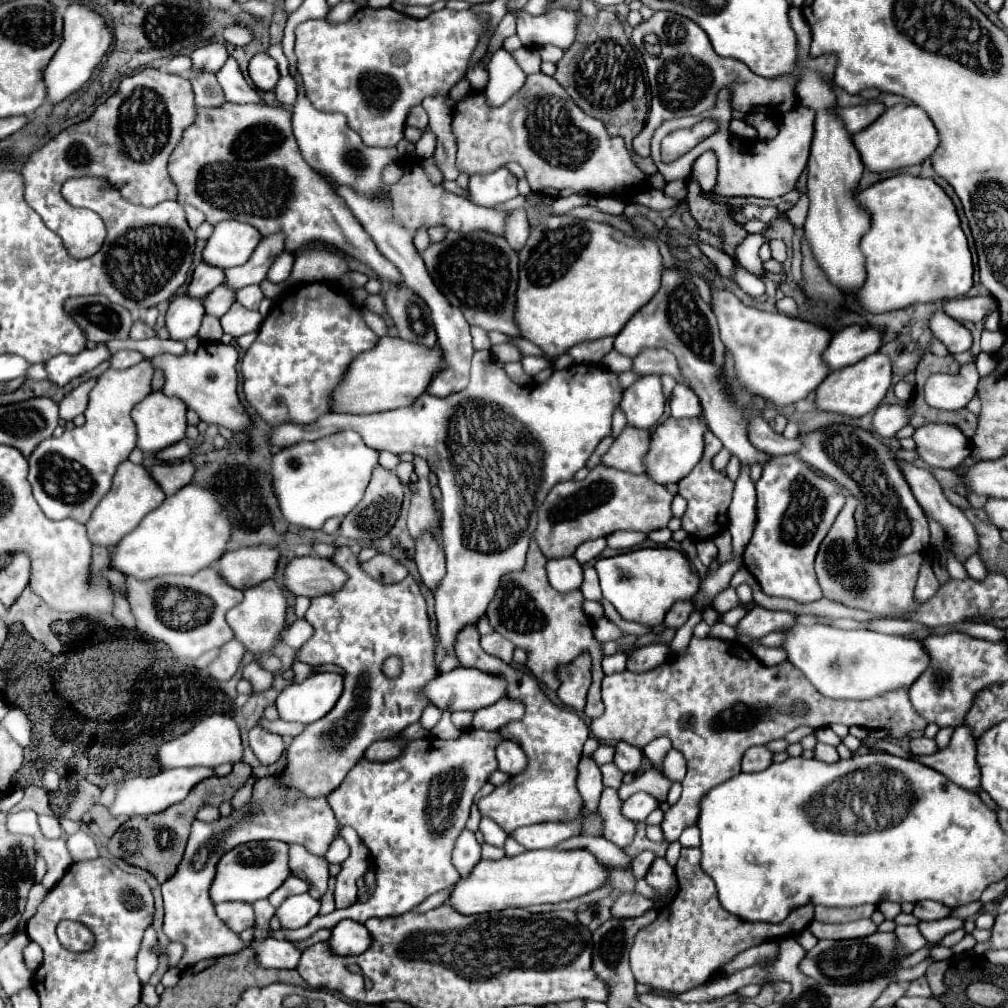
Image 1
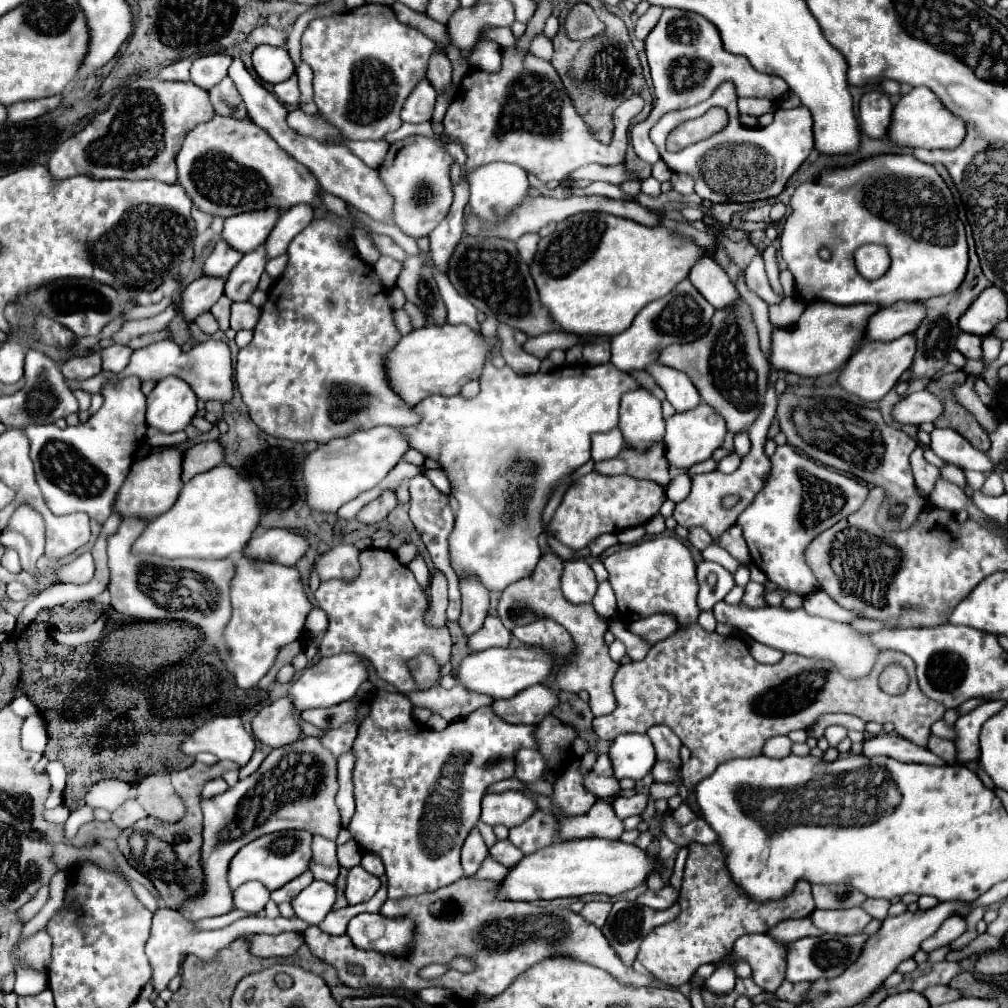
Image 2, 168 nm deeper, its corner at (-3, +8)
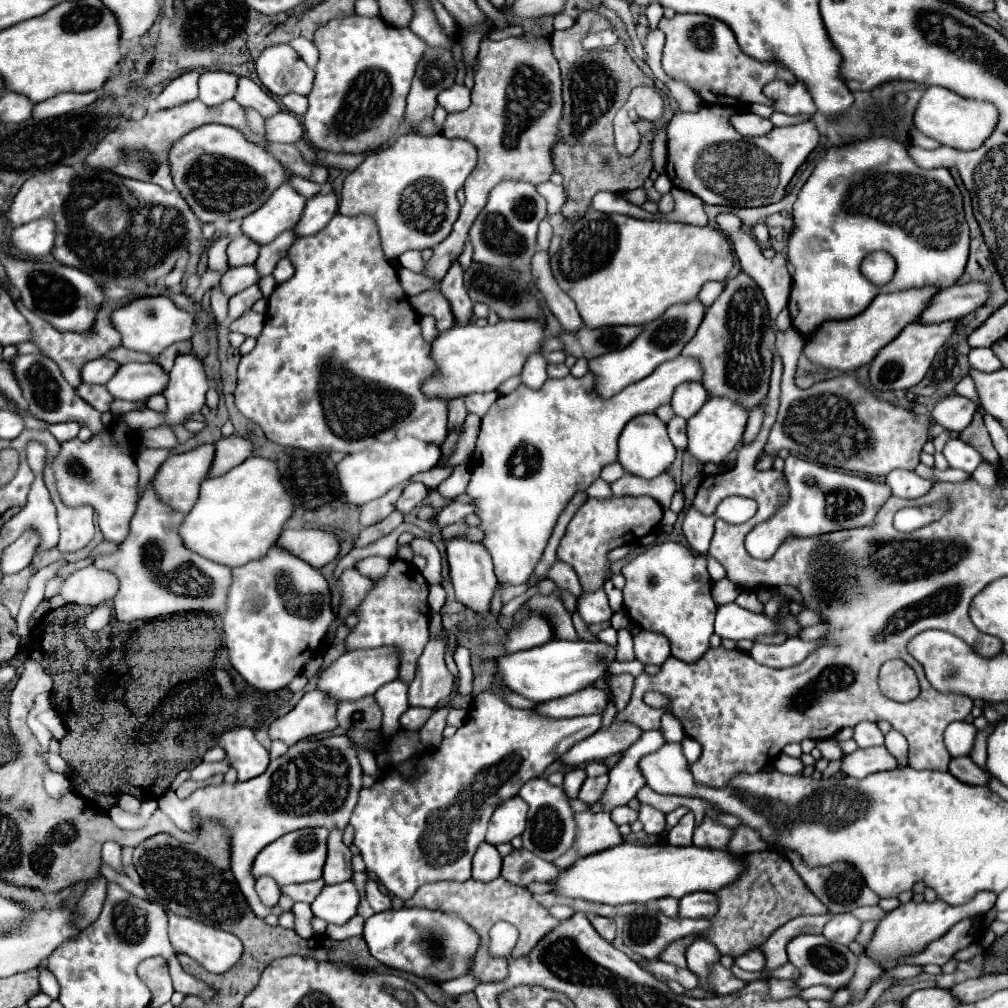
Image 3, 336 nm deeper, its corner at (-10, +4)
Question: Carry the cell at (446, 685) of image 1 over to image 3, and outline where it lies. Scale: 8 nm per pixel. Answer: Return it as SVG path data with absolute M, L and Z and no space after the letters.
M549 640L541 646L497 658L497 674L501 676L503 684L515 694L529 698L533 702L545 702L587 688L589 684L607 674L605 666L613 660L615 648L609 648L603 642Z

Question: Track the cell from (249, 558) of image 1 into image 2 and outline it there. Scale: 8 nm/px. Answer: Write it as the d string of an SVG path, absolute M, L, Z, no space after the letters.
M270 528L254 536L246 546L246 556L258 556L260 560L270 560L286 566L294 566L310 548L310 542L296 532L284 528Z

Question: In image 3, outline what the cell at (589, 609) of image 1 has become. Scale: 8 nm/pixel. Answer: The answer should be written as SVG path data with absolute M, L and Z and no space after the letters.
M609 580L605 582L605 592L607 592L607 598L609 598L609 606L613 608L613 612L619 612L623 608L623 594L621 590L617 590Z

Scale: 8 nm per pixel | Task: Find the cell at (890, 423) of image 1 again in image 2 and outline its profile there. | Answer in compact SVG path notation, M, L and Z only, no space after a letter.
M928 390L910 394L906 398L902 398L896 406L894 406L894 420L898 420L900 424L924 424L924 422L934 422L938 416L942 416L944 412L944 402L930 394Z

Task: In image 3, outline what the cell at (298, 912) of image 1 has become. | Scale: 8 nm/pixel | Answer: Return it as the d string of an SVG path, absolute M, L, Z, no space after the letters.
M341 882L333 886L323 886L321 894L311 902L311 910L317 918L331 924L345 924L357 914L359 892L353 882Z

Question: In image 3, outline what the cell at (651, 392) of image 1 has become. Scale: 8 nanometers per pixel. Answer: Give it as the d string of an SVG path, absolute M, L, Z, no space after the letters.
M641 414L635 416L635 420L629 420L629 424L625 424L619 436L619 462L623 464L625 472L643 478L655 478L661 472L665 472L673 460L675 460L675 446L671 444L667 428L657 418L657 414Z

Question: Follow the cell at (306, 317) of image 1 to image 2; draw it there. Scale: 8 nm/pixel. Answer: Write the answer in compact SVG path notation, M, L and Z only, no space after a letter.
M314 220L306 230L302 230L288 246L288 256L290 262L284 270L284 274L274 282L274 286L268 292L268 300L262 306L262 316L258 320L258 324L254 326L254 338L252 342L242 348L236 356L236 384L238 384L238 392L242 394L244 404L248 406L250 418L254 420L254 424L264 432L270 434L274 438L286 438L292 442L318 442L318 444L326 444L332 438L344 438L350 436L358 430L368 430L368 428L376 428L376 426L412 426L418 424L420 418L418 414L414 414L414 406L406 404L392 388L390 388L390 380L386 374L386 356L392 352L392 348L400 342L400 332L394 324L392 318L392 308L388 302L388 290L386 286L380 282L378 274L374 272L372 266L366 266L358 254L354 254L350 248L344 246L346 240L350 240L350 232L348 228L332 222L332 220Z

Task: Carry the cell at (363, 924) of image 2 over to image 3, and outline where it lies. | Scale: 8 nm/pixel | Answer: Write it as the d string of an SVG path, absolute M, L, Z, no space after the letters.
M401 908L373 914L365 920L363 938L373 958L377 958L381 964L421 978L437 980L463 976L469 970L469 960L479 946L477 934L455 914L431 912L425 908Z

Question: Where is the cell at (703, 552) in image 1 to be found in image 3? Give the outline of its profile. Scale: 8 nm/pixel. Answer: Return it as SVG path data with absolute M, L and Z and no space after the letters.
M693 506L689 508L689 512L685 516L685 522L683 522L683 534L685 534L687 542L689 542L689 546L697 554L707 554L713 522L715 522L713 516L703 516Z

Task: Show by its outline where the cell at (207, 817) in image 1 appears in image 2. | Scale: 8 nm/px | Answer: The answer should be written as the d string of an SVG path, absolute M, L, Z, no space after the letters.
M214 778L214 780L208 780L204 784L204 790L202 790L202 798L212 798L216 794L222 794L224 790L228 790L228 784L224 782L224 778Z

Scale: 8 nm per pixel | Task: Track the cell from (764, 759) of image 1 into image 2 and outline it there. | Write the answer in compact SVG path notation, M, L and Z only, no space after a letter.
M778 736L778 738L770 738L764 744L764 754L772 756L772 758L784 758L792 752L792 740L788 736Z

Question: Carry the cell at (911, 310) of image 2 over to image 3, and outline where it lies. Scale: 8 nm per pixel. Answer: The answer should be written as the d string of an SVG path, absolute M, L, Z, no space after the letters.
M971 282L971 284L955 284L947 290L939 290L925 310L919 316L919 322L941 322L941 320L955 320L961 318L989 298L989 288L981 282Z

